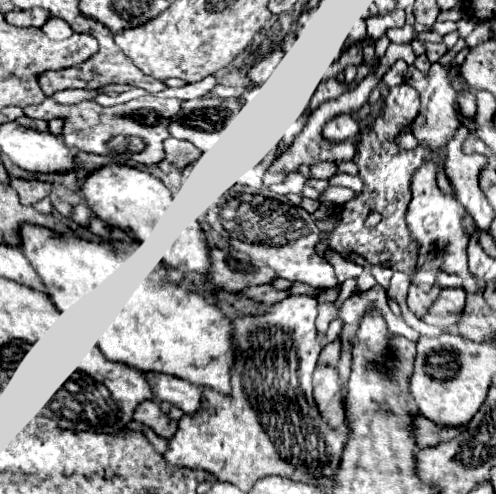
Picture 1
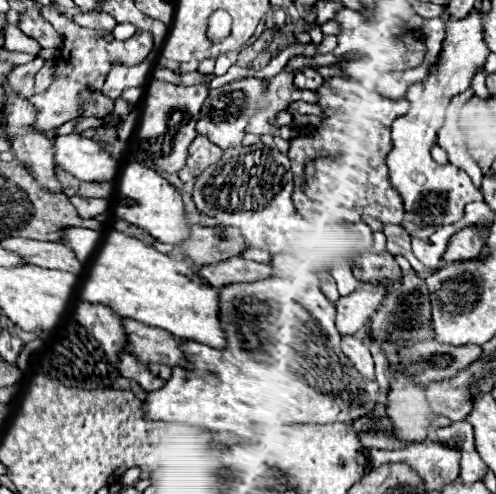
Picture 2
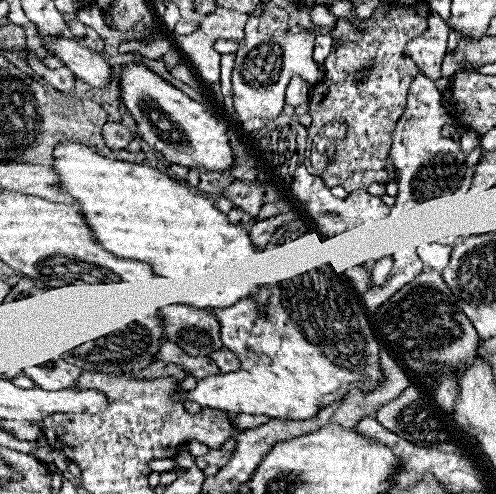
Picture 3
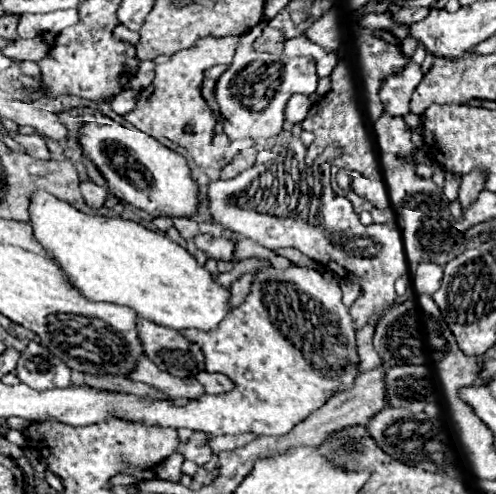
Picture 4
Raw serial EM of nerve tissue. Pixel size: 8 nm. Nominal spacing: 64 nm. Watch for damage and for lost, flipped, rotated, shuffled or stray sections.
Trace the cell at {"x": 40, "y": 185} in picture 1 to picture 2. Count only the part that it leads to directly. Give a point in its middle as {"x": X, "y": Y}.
{"x": 89, "y": 208}

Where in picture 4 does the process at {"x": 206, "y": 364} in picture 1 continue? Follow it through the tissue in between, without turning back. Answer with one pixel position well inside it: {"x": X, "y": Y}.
{"x": 113, "y": 260}

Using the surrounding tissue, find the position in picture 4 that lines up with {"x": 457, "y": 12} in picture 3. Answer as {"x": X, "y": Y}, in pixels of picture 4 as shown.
{"x": 430, "y": 48}

